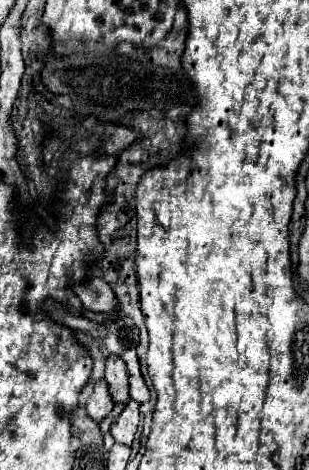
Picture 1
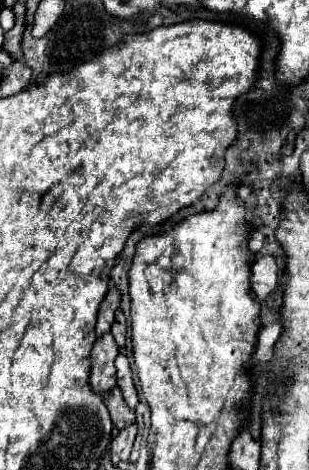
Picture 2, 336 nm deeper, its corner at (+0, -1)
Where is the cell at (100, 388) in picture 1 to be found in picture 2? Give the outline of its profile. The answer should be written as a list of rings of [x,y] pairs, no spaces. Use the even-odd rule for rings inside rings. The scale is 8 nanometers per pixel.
[[[110,332],[100,336],[92,348],[92,374],[90,384],[96,392],[106,392],[116,386],[114,358],[118,356],[118,346]]]

